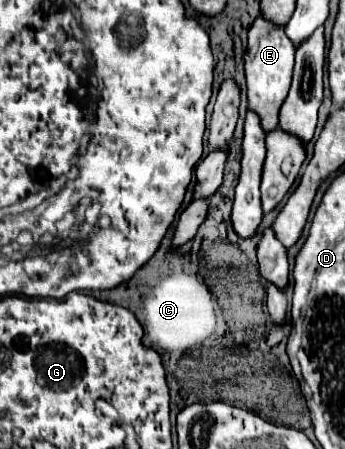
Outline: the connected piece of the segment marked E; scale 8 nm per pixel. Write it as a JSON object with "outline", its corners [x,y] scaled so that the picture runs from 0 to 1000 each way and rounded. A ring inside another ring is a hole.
{"outline":[[[745,40],[722,67],[722,102],[710,116],[710,178],[716,178],[716,223],[722,245],[751,258],[768,294],[797,290],[809,276],[809,241],[838,205],[849,165],[849,94],[826,80],[820,62],[797,62],[786,49]]]}

